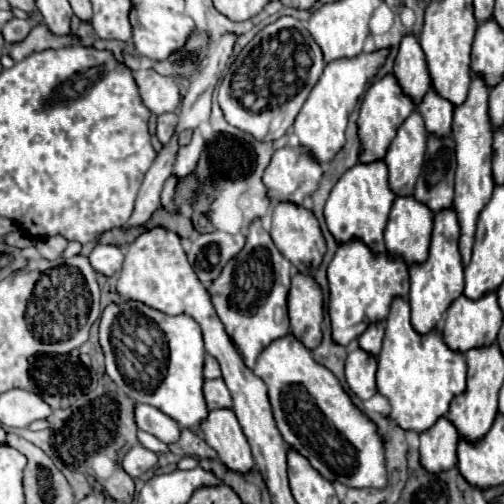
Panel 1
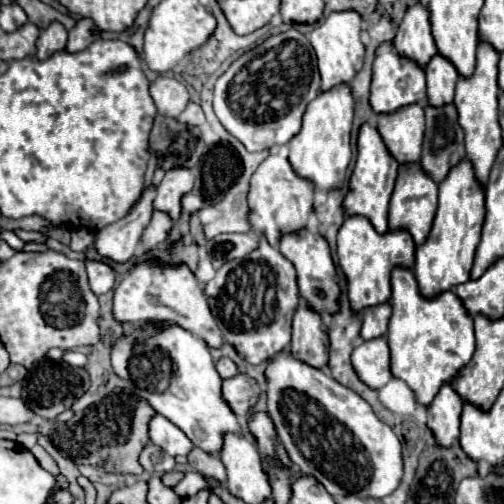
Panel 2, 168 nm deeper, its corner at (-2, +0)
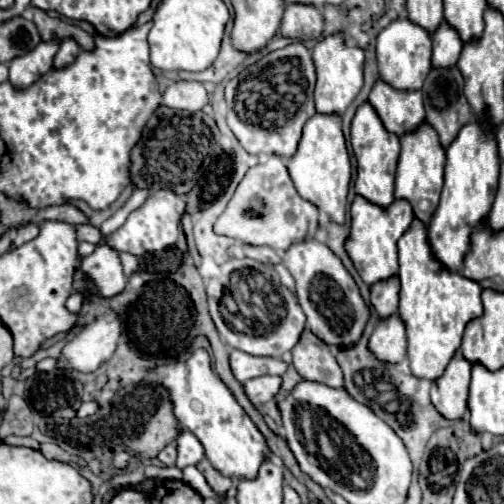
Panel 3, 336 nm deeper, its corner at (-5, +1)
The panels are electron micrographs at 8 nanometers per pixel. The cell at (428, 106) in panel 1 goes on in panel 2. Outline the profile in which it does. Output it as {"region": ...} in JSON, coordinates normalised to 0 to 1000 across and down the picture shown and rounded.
{"region":[[[873,109],[857,113],[857,121],[845,133],[845,165],[849,165],[845,200],[857,204],[857,212],[877,212],[881,204],[897,204],[905,157],[909,145],[889,117]]]}

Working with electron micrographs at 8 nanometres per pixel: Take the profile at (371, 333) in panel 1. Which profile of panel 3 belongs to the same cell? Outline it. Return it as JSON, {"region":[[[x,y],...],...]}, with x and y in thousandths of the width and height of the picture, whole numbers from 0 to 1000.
{"region":[[[776,548],[768,556],[744,560],[736,567],[736,603],[756,631],[784,623],[792,611],[792,552]]]}

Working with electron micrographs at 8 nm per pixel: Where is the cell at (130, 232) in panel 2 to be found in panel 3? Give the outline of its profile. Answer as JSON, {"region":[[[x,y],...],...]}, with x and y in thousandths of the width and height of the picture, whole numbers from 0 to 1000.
{"region":[[[208,476],[181,508],[161,516],[161,540],[169,544],[173,567],[188,587],[224,591],[248,575],[252,552],[240,532],[236,500],[220,496]]]}

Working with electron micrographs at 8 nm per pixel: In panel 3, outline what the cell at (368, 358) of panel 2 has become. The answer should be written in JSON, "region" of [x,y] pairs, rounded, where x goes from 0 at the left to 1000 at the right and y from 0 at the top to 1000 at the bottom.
{"region":[[[792,623],[760,631],[732,671],[736,698],[764,718],[796,718],[808,706],[808,667]]]}

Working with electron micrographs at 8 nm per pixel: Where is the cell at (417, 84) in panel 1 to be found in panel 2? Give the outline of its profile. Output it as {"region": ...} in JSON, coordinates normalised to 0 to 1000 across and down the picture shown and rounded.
{"region":[[[837,6],[810,14],[798,50],[782,73],[782,93],[794,101],[794,109],[810,109],[810,117],[825,117],[833,133],[845,133],[849,117],[865,109],[849,18]]]}

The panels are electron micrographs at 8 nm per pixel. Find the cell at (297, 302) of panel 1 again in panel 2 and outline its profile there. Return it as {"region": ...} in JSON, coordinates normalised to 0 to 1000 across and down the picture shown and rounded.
{"region":[[[611,605],[591,609],[583,621],[575,696],[587,712],[631,732],[651,720],[651,669],[639,653],[639,629]]]}

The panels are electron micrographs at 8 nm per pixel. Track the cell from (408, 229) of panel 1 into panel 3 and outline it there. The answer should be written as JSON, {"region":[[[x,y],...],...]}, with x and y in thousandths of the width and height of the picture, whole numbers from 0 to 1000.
{"region":[[[843,238],[823,258],[796,270],[796,306],[784,345],[784,393],[804,393],[815,401],[819,421],[835,437],[851,437],[871,405],[879,373],[879,329],[883,329],[883,294],[871,282],[867,258]]]}

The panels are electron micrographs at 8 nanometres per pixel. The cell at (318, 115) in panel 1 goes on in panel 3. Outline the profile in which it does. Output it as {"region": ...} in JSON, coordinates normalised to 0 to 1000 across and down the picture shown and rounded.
{"region":[[[625,226],[621,234],[613,234],[601,254],[601,274],[593,282],[589,306],[573,313],[569,333],[597,393],[621,401],[661,440],[669,444],[685,440],[696,325],[692,325],[692,306],[685,290],[685,270],[677,262],[677,230]]]}

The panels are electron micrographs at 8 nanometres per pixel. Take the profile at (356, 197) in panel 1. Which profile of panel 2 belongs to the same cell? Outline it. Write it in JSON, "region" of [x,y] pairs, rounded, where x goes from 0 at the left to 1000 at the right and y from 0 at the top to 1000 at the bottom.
{"region":[[[722,244],[714,252],[714,268],[710,268],[710,312],[706,312],[706,327],[698,335],[694,347],[694,363],[690,363],[690,383],[679,395],[679,411],[687,419],[687,427],[722,427],[738,450],[746,450],[746,458],[762,462],[770,458],[770,403],[774,403],[774,387],[782,379],[782,363],[790,351],[790,323],[786,315],[770,304],[754,264],[734,252],[730,244]]]}

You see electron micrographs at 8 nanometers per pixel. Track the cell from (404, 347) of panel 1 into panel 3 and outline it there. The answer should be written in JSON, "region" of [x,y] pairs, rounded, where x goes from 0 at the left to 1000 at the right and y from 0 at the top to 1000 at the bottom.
{"region":[[[819,433],[815,448],[808,452],[808,460],[792,472],[792,556],[796,556],[796,599],[792,599],[792,623],[808,647],[808,675],[812,675],[812,726],[815,738],[827,750],[851,750],[863,754],[879,742],[879,734],[887,730],[891,714],[899,710],[899,702],[911,694],[915,687],[915,671],[919,671],[919,655],[927,647],[931,635],[946,631],[958,619],[954,607],[954,563],[942,556],[923,552],[911,540],[895,540],[887,536],[863,508],[851,484],[851,468],[847,468],[847,440]]]}

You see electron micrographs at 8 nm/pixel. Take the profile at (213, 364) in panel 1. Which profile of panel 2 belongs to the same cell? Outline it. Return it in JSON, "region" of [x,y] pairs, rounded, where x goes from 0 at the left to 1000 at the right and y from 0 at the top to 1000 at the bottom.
{"region":[[[440,708],[440,712],[433,712],[433,716],[429,716],[429,736],[437,740],[437,748],[440,748],[440,752],[464,748],[464,744],[472,740],[472,732],[468,732],[464,716],[460,716],[460,712],[452,712],[452,708]]]}

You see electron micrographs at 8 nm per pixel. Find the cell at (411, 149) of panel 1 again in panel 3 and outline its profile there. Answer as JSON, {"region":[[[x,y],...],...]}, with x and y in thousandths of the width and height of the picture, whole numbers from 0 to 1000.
{"region":[[[756,155],[740,171],[732,202],[748,218],[764,254],[788,270],[823,258],[843,234],[831,179],[784,179]]]}

